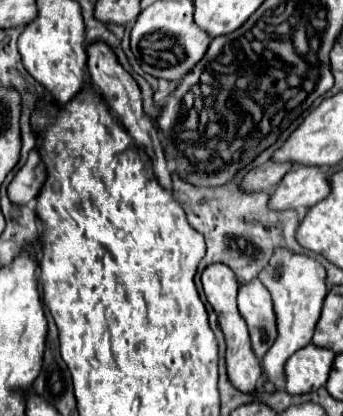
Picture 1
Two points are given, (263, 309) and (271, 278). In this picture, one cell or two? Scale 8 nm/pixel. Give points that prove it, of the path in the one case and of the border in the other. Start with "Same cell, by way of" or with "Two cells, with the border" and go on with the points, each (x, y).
Two cells, with the border (259, 280), (270, 292), (274, 304), (278, 332), (275, 343), (261, 360)

